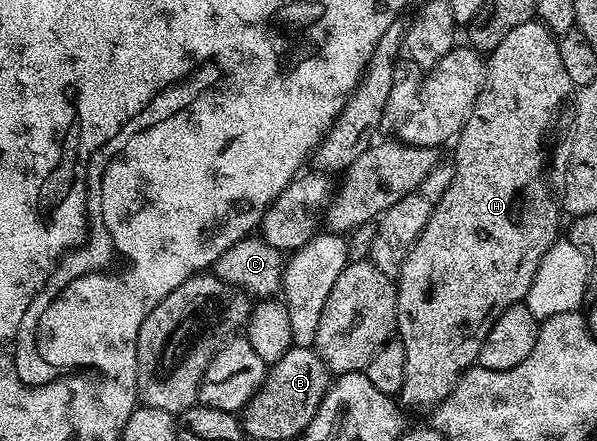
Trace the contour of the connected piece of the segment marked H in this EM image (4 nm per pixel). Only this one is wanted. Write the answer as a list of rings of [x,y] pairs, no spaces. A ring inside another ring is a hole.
[[[536,18],[523,22],[523,26],[515,26],[515,30],[511,30],[511,34],[507,34],[507,38],[503,38],[503,42],[499,42],[499,46],[495,46],[493,51],[488,53],[485,66],[485,84],[477,96],[477,101],[473,104],[467,122],[461,127],[461,133],[455,138],[457,149],[451,156],[451,162],[455,166],[455,179],[451,182],[451,190],[447,190],[447,194],[443,194],[443,198],[439,198],[439,202],[433,206],[433,213],[427,226],[411,246],[411,250],[403,262],[403,270],[397,275],[395,281],[397,286],[397,327],[395,332],[403,342],[403,350],[405,351],[405,373],[399,394],[407,394],[407,398],[411,396],[409,398],[411,402],[417,402],[423,396],[429,396],[429,392],[425,392],[425,390],[421,392],[421,390],[417,390],[417,384],[413,384],[413,382],[417,382],[417,374],[427,376],[427,378],[419,378],[421,382],[425,382],[425,380],[429,382],[429,376],[435,382],[443,382],[441,392],[439,392],[439,384],[435,384],[437,386],[435,396],[451,395],[462,376],[477,364],[477,355],[491,330],[491,326],[512,304],[522,303],[526,299],[528,291],[531,290],[534,282],[531,279],[531,274],[537,274],[535,262],[541,262],[537,242],[541,240],[541,236],[545,236],[543,230],[547,226],[547,222],[543,224],[541,210],[545,208],[543,204],[547,204],[547,198],[550,196],[547,184],[539,184],[539,170],[547,170],[547,154],[545,158],[543,142],[545,135],[549,132],[549,127],[553,124],[553,119],[557,116],[557,111],[561,108],[561,103],[568,98],[569,91],[573,89],[574,84],[571,82],[571,78],[567,78],[563,58],[559,58],[557,36],[546,24],[542,24]]]

